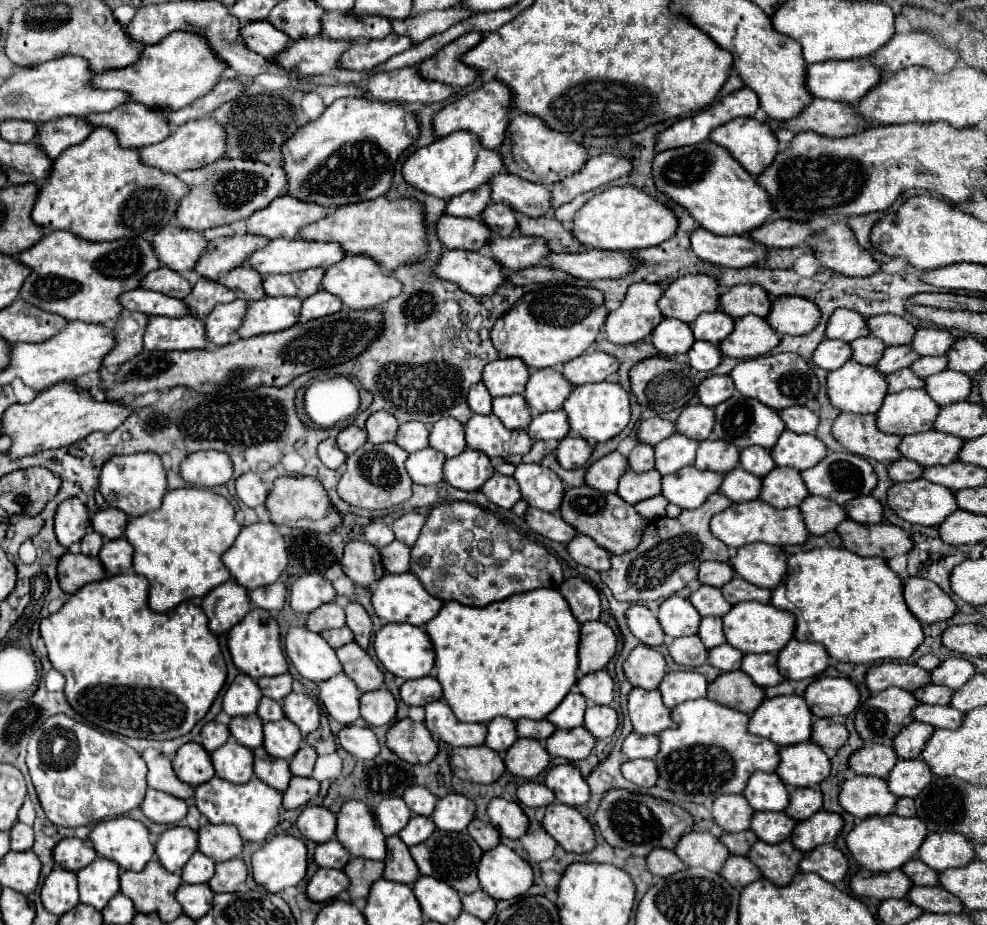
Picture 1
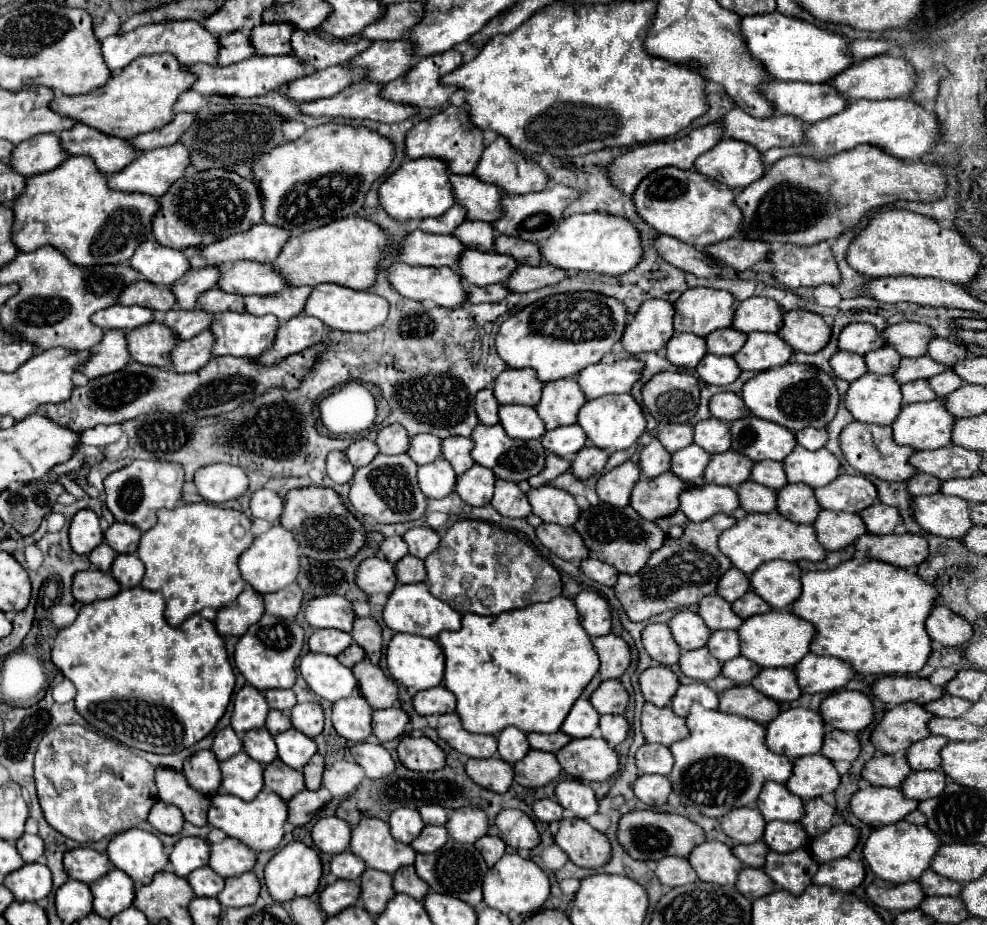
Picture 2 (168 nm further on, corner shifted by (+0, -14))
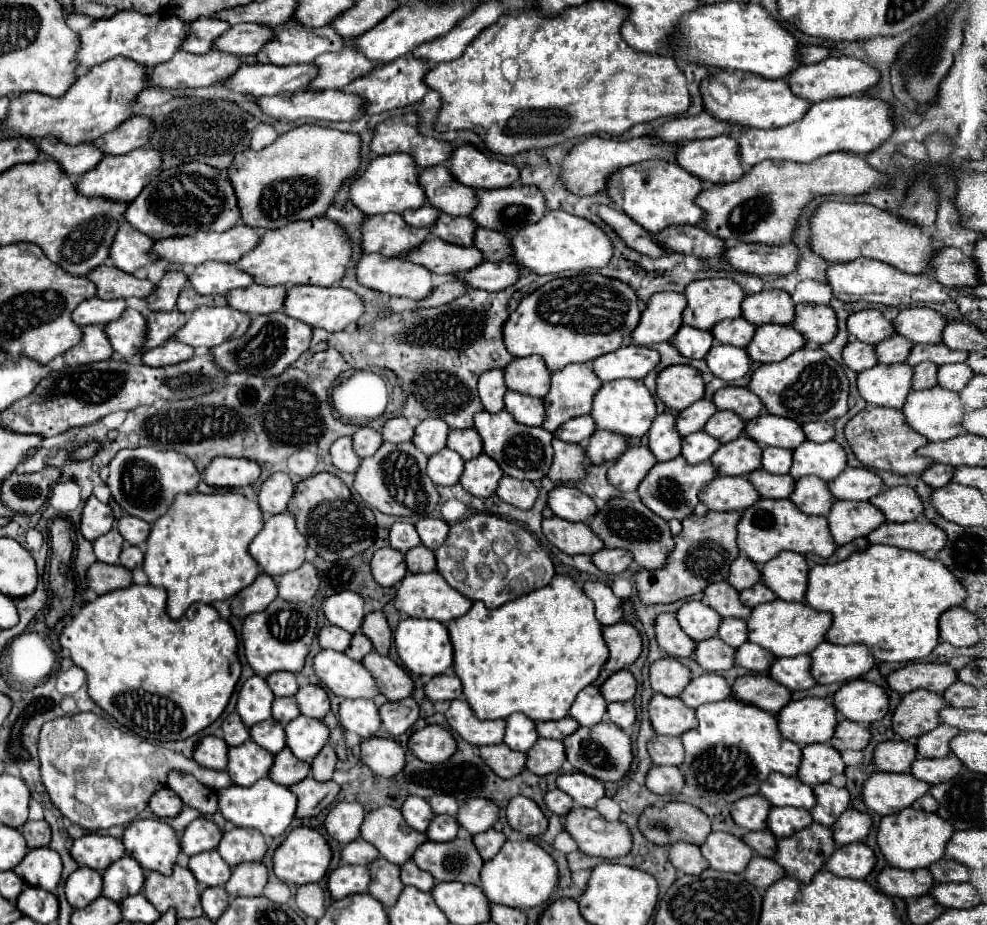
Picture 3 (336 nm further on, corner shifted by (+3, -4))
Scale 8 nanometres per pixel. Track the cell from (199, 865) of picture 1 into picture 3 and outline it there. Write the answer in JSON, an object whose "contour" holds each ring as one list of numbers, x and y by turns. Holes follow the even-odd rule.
{"contour":[[217,850,201,852,189,858,189,870,193,872,195,880,203,886,215,884,215,882,227,882,231,876,231,866,219,856]]}

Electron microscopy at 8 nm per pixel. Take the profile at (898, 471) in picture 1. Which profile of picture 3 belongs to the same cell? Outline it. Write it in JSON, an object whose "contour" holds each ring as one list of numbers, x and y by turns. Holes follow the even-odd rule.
{"contour":[[933,464,929,466,921,478,925,478,925,482,929,482,931,488,939,488,939,486,945,486,951,478,953,478,953,468,951,466,945,466,945,464]]}

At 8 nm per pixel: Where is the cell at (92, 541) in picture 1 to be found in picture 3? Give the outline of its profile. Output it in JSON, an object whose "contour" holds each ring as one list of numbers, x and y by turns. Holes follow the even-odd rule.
{"contour":[[113,528,105,536,99,536,93,542,93,550,95,550,97,560,101,560,105,564,119,564,119,554,123,550,123,538]]}

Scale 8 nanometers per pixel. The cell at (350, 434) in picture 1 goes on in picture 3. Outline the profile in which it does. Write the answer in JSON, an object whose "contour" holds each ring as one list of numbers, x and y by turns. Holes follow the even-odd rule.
{"contour":[[363,426,353,434,353,450,359,458,371,456,381,444,383,444,381,434,369,426]]}

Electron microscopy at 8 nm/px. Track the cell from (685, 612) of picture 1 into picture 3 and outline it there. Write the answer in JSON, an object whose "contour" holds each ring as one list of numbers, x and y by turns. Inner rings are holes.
{"contour":[[703,600,685,602,677,612,677,620,679,620,683,632,693,642,715,636,717,626,721,624,721,616,713,608,709,608]]}

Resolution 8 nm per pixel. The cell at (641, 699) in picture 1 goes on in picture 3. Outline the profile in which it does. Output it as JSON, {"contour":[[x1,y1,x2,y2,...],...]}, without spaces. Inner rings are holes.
{"contour":[[653,694,649,702,649,720,657,734,679,736,697,726,695,710,687,708,679,698]]}

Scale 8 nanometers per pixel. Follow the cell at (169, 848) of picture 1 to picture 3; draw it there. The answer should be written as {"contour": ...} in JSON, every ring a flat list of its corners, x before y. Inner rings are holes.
{"contour":[[197,818,181,834,181,852,193,856,205,850,213,850,217,848,219,840,221,840,221,830,211,820]]}

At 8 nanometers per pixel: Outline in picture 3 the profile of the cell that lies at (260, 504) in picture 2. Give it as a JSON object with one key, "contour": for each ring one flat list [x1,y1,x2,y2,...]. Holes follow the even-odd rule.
{"contour":[[273,474,261,484,259,490,259,508,265,516,273,516,287,510,287,502,293,496,293,482,287,474]]}

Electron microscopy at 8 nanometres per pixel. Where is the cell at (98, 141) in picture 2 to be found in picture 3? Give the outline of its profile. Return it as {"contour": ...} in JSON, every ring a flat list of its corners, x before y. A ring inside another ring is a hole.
{"contour":[[45,136,39,142,39,148,47,156,51,156,53,160,61,162,61,168,69,176,73,176,73,178,77,178,77,176,93,170,105,158,105,154,97,146,93,146,89,142,87,144,75,144,75,146,71,146,71,144,61,142,55,136]]}

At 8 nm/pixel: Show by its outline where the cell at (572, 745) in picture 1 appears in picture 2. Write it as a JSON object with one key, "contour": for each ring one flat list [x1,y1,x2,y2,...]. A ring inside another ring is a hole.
{"contour":[[592,736,568,742,560,752,556,752,556,758,568,774,588,782,606,782,620,768,618,752,604,738],[578,762,586,762,588,770,580,772,576,768]]}

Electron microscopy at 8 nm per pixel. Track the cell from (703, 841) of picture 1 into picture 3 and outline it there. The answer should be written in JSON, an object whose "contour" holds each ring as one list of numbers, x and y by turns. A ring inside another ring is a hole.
{"contour":[[711,832,699,848,709,866,719,872,743,872,753,856,753,850,729,832]]}

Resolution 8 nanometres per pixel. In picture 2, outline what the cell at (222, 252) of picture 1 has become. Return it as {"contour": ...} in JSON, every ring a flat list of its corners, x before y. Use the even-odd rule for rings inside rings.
{"contour":[[202,268,202,270,188,270,186,276,176,280,172,284,172,294,176,296,176,308,178,310,192,310,196,306,196,300,202,292,216,286,216,280,220,276,220,268]]}

